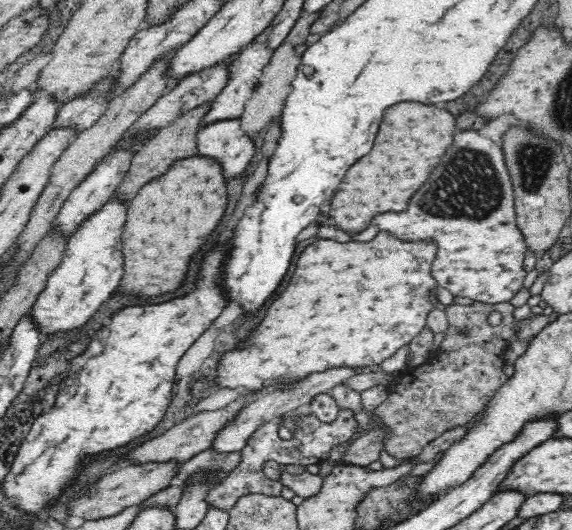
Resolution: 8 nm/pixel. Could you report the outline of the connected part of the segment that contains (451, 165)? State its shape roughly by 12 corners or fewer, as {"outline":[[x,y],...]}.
{"outline":[[454,138],[404,212],[354,234],[436,239],[455,297],[518,294],[527,252],[504,152]]}

